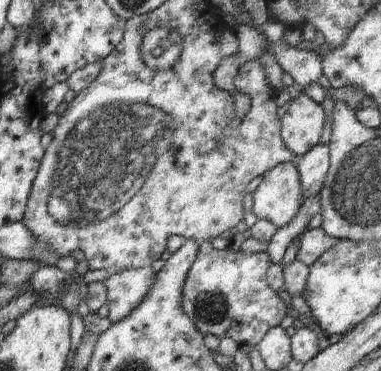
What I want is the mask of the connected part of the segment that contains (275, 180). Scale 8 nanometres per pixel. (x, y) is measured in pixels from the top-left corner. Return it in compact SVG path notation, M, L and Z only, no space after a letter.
M283 163L274 166L271 170L268 170L265 174L263 174L262 177L263 181L260 181L259 177L260 185L257 189L255 189L255 192L251 194L254 198L254 207L252 208L252 212L257 216L258 220L268 220L271 221L278 229L282 228L292 221L303 204L298 170L296 169L295 164Z

